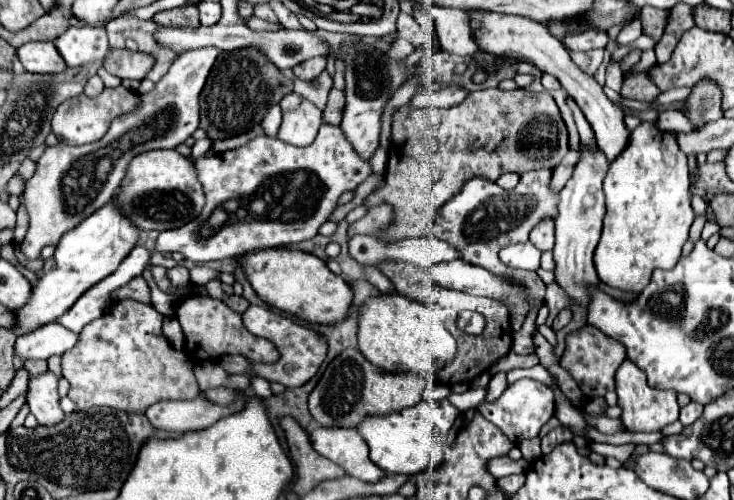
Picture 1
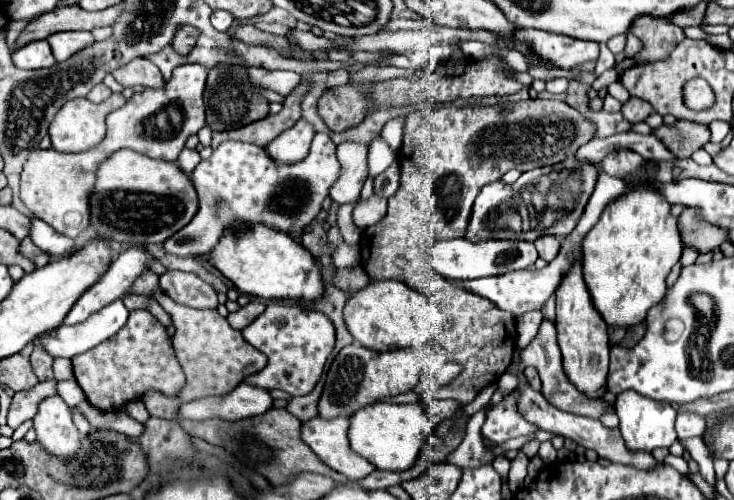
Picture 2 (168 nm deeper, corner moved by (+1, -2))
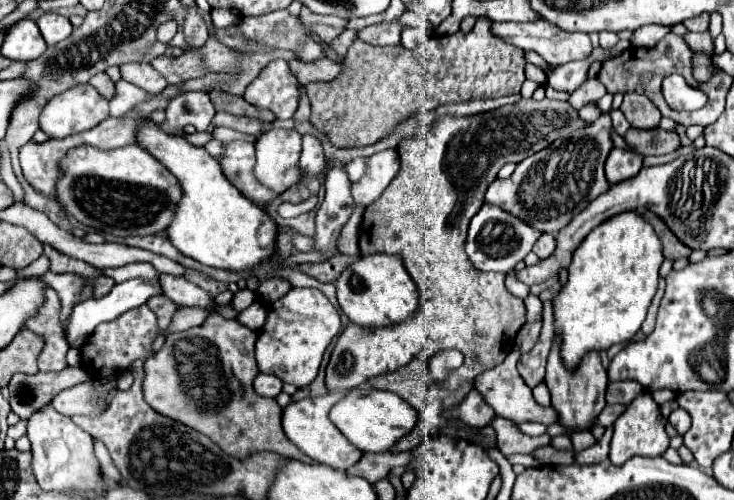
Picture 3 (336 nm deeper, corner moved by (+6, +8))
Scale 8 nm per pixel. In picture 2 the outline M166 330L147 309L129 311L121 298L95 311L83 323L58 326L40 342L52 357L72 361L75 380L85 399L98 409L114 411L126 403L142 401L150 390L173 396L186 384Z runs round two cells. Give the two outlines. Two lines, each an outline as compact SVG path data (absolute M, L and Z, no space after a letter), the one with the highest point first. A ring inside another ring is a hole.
M115 299L90 318L76 325L61 325L40 340L43 350L52 357L71 360L93 347L114 337L126 322L130 312L121 299Z
M146 309L130 312L126 325L107 341L71 359L75 380L94 407L119 410L129 402L139 402L150 390L173 396L186 384L184 370L174 355L167 329Z

